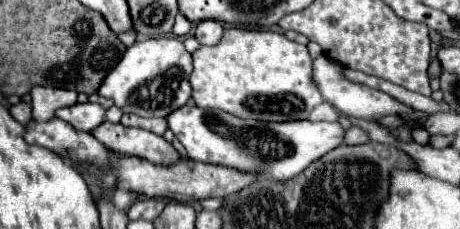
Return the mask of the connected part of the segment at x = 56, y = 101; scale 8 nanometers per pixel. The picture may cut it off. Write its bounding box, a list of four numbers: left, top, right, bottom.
[30,86,76,122]

